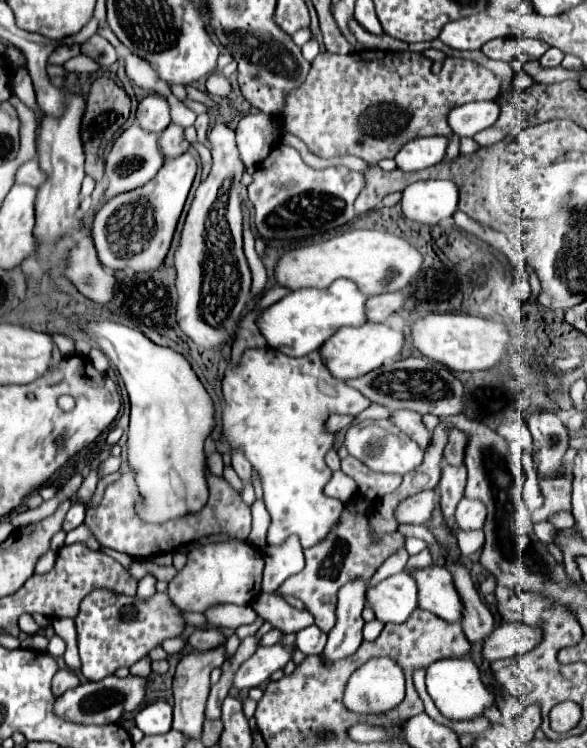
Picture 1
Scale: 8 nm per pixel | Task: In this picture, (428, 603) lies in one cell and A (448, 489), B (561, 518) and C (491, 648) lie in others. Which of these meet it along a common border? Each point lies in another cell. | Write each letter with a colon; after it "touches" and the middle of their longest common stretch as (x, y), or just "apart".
A: apart
B: apart
C: apart

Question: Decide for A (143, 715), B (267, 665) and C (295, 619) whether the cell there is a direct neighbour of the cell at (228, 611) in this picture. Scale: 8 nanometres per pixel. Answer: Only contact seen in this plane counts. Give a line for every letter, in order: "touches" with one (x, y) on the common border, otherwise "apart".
A: apart
B: apart
C: touches (253, 609)

